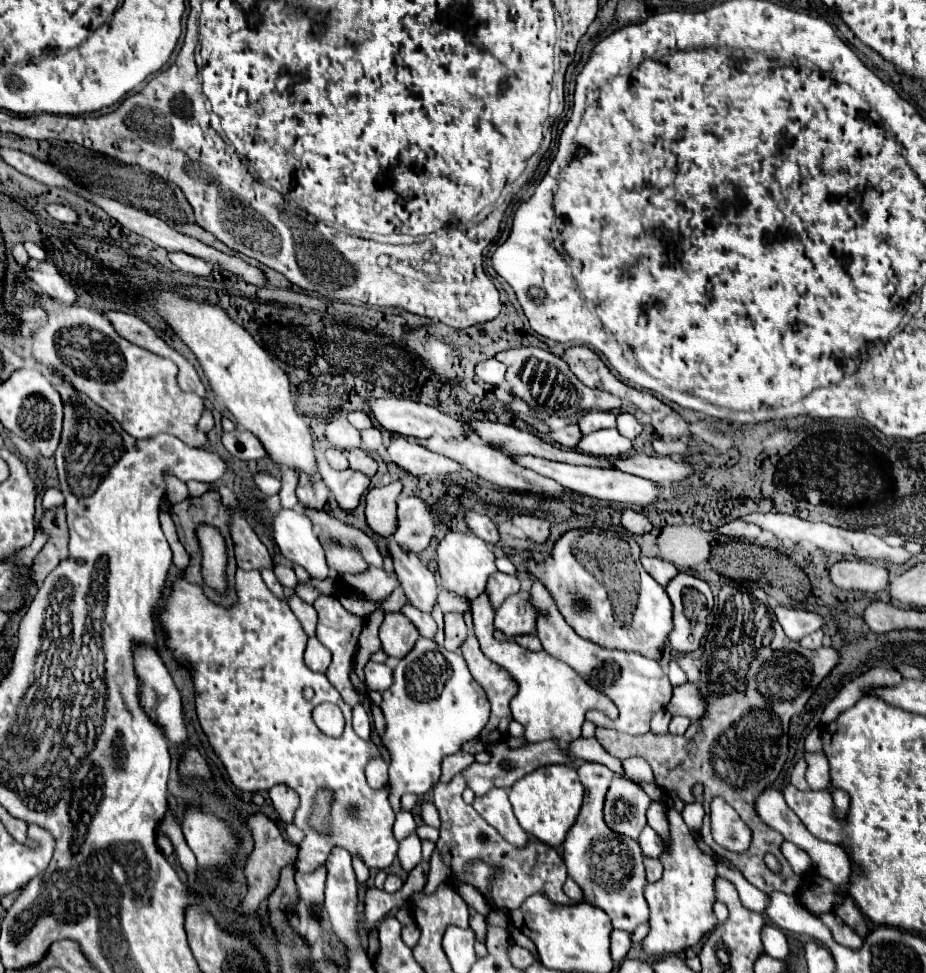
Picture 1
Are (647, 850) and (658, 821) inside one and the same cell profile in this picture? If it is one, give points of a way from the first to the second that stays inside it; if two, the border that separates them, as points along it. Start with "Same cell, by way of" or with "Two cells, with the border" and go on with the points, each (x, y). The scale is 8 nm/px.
Two cells, with the border (647, 825), (650, 825), (660, 835), (660, 838), (662, 839), (662, 842), (665, 844), (665, 847), (667, 849)

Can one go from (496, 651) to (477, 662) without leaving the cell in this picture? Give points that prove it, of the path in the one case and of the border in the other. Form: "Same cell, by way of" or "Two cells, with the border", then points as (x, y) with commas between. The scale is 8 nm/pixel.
Two cells, with the border (474, 633), (484, 656), (489, 658), (497, 667), (503, 668), (503, 671), (508, 672), (509, 677), (517, 683), (517, 694), (510, 702), (513, 719)

